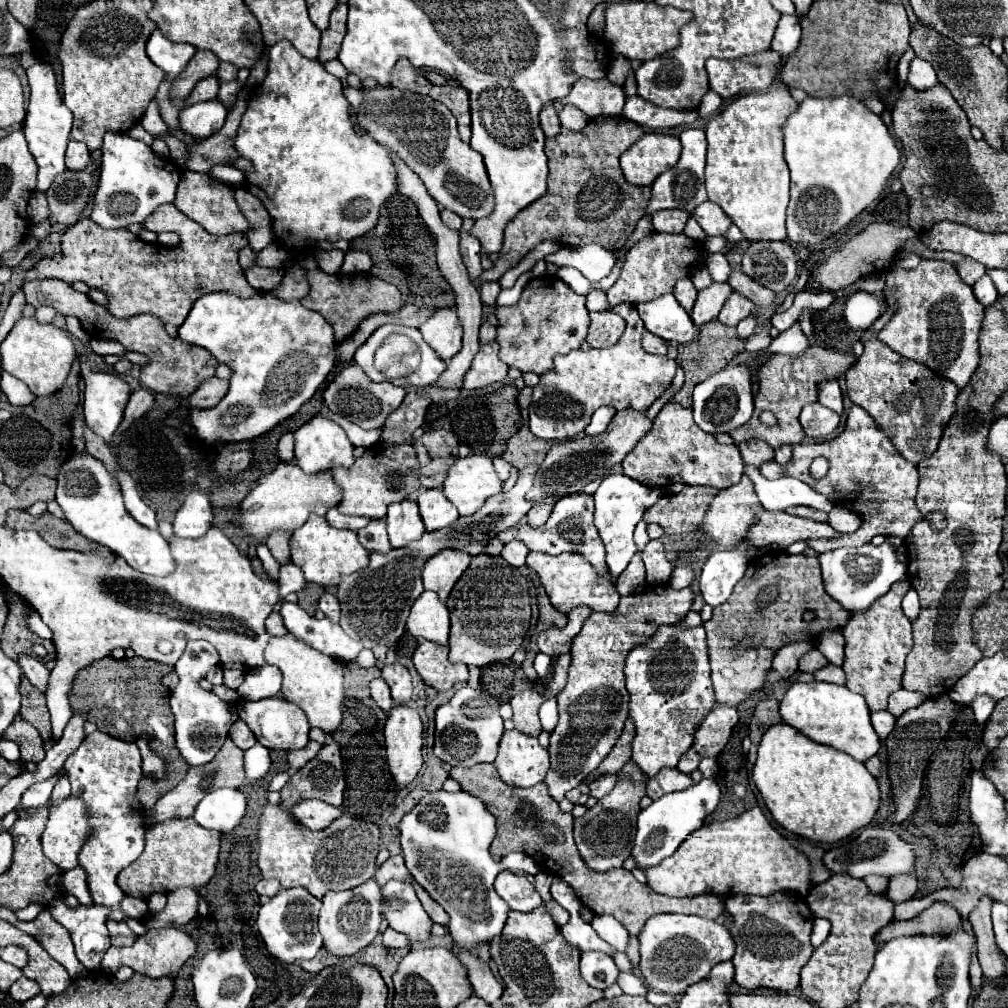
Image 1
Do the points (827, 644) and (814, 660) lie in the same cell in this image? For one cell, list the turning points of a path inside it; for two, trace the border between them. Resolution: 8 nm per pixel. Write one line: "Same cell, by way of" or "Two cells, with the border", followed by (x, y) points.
Two cells, with the border (814, 646), (827, 659), (829, 659), (829, 663)

